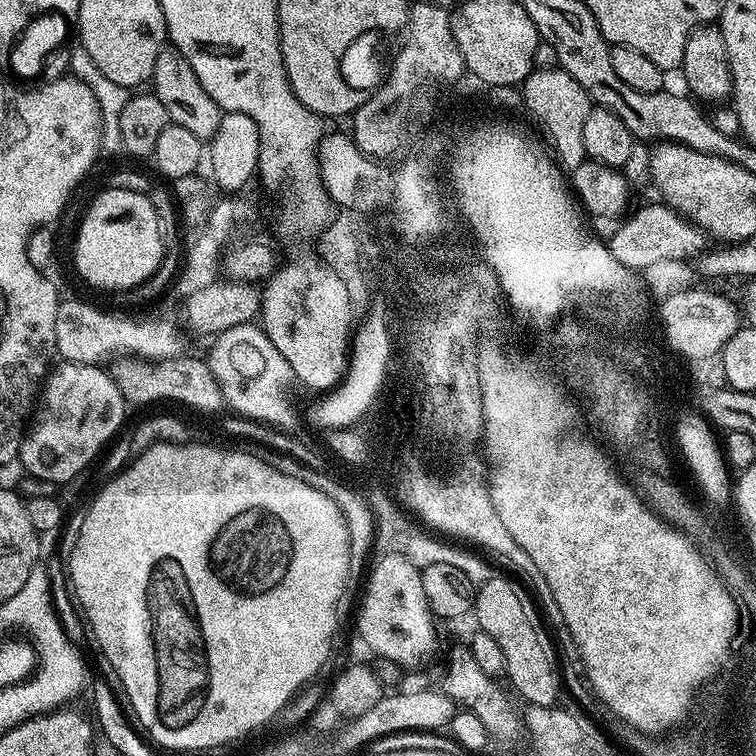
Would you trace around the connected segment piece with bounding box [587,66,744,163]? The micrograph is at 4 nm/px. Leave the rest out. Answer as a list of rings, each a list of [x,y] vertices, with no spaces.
[[[606,66],[606,82],[592,82],[592,84],[596,84],[596,88],[590,86],[587,91],[589,99],[595,105],[615,113],[626,128],[631,131],[635,139],[681,144],[687,148],[698,150],[700,153],[722,157],[722,159],[734,161],[734,163],[740,161],[740,156],[736,156],[736,148],[742,147],[744,142],[737,137],[722,134],[710,118],[708,120],[702,115],[698,108],[700,106],[687,95],[684,95],[685,97],[680,96],[668,92],[669,90],[659,92],[632,91],[614,73],[612,66]]]

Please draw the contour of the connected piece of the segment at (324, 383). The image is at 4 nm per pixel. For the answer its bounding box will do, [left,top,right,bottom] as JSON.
[262,262,354,390]

